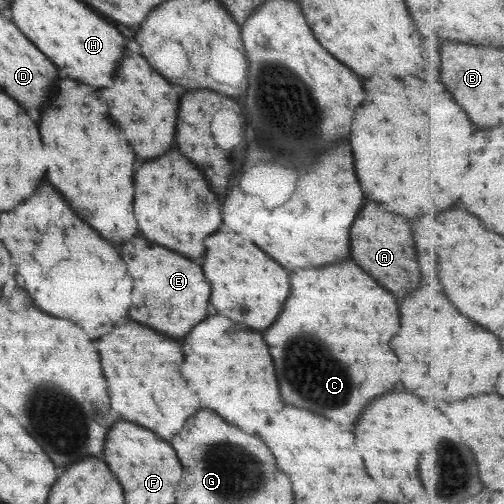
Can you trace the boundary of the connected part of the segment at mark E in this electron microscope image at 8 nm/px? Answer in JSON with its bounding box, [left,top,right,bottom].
[121,238,211,338]

